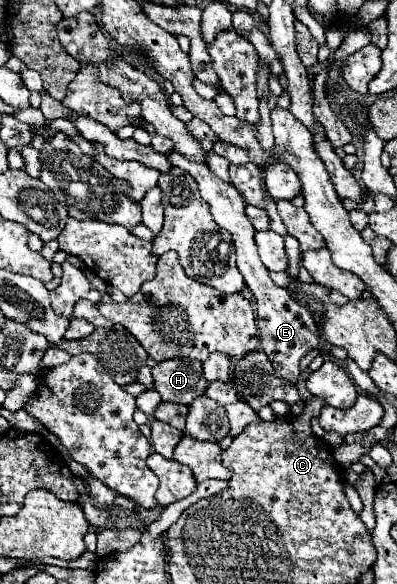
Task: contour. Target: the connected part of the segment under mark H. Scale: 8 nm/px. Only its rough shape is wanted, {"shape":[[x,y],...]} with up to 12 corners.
{"shape":[[199,360],[151,368],[161,398],[191,404],[209,384]]}

